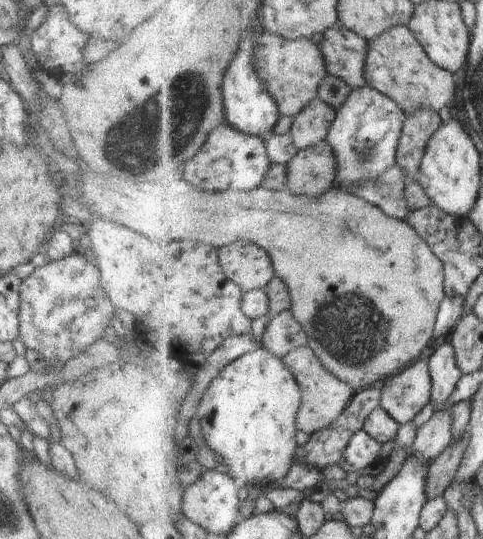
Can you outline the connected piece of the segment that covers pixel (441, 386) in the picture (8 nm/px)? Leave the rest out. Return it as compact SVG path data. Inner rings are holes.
M450 339L436 344L428 354L433 376L433 399L437 404L437 411L451 411L445 408L445 403L457 391L457 385L463 377L464 371L459 367L456 347Z

